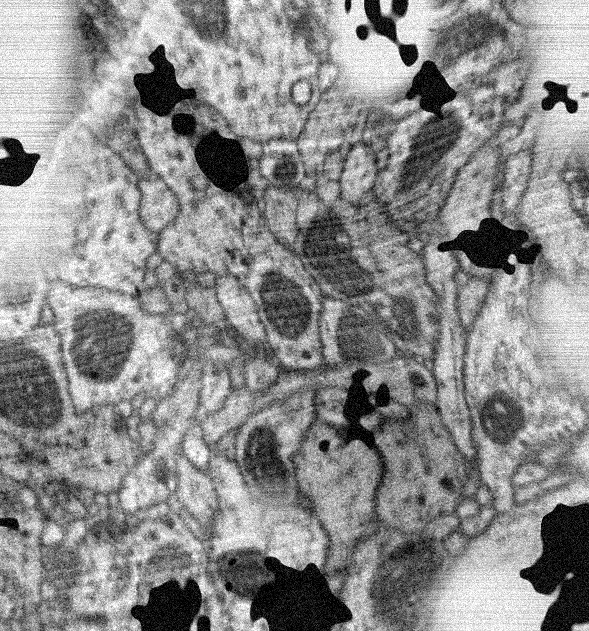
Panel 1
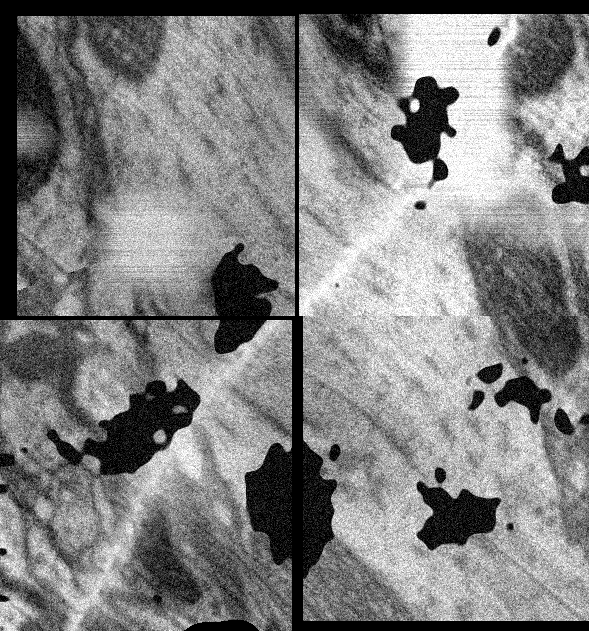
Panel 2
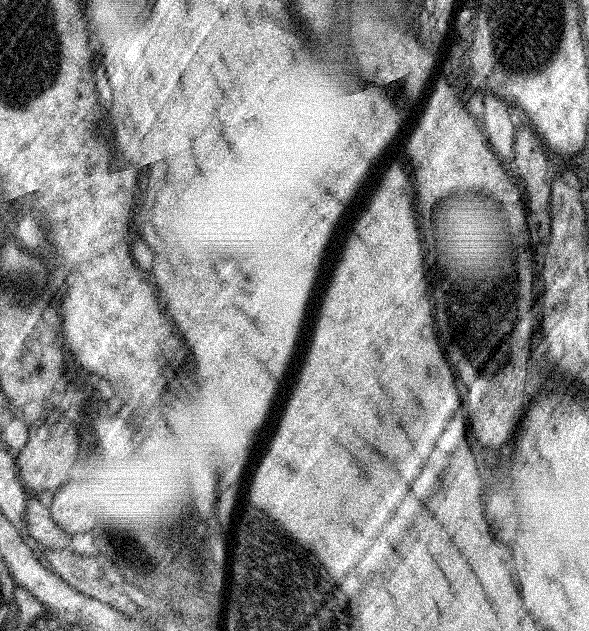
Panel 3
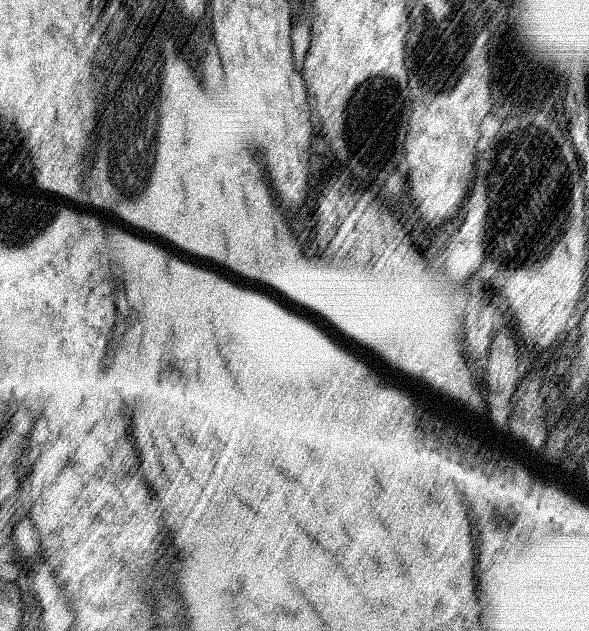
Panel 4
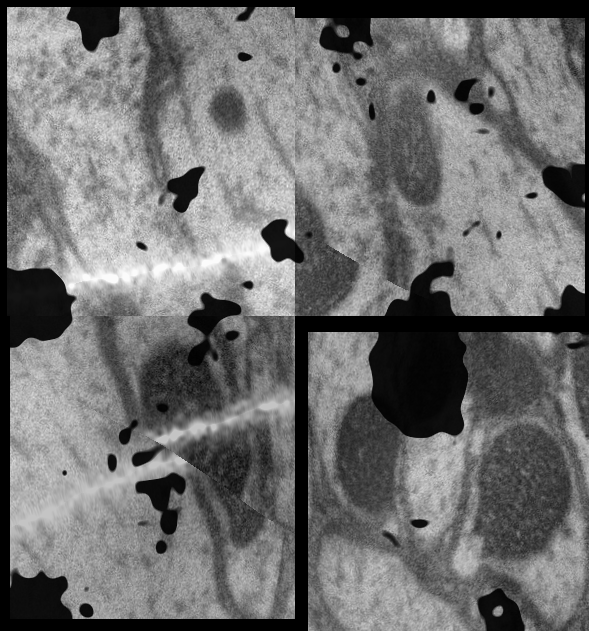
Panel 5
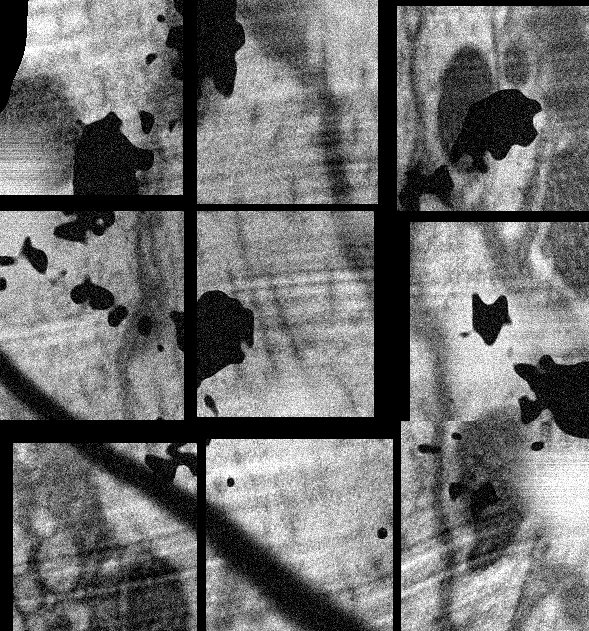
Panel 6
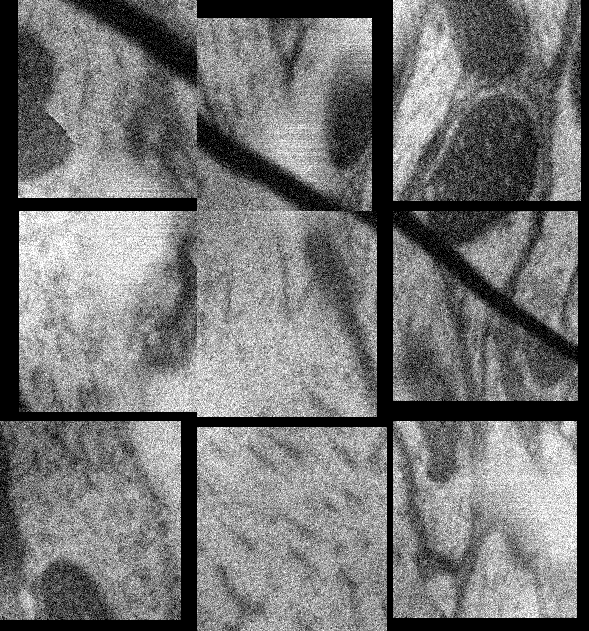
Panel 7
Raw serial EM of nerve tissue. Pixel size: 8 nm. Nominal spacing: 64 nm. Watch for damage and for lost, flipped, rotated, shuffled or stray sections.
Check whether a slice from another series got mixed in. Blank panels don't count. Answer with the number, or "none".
1

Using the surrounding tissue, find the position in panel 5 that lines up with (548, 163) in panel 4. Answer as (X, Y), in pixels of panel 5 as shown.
(539, 447)

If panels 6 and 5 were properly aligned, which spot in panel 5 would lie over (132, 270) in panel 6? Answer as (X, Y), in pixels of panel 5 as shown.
(143, 33)

